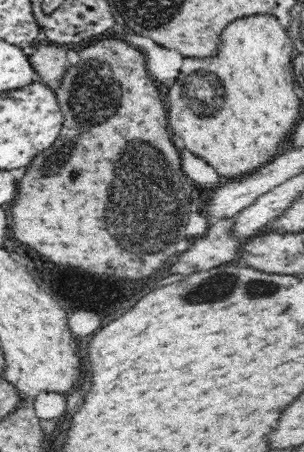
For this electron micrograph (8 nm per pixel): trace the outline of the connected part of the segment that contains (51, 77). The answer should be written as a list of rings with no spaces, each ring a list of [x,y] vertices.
[[[51,43],[34,45],[34,55],[29,56],[32,69],[43,84],[53,90],[59,88],[67,68],[71,66],[66,56],[67,47]]]

